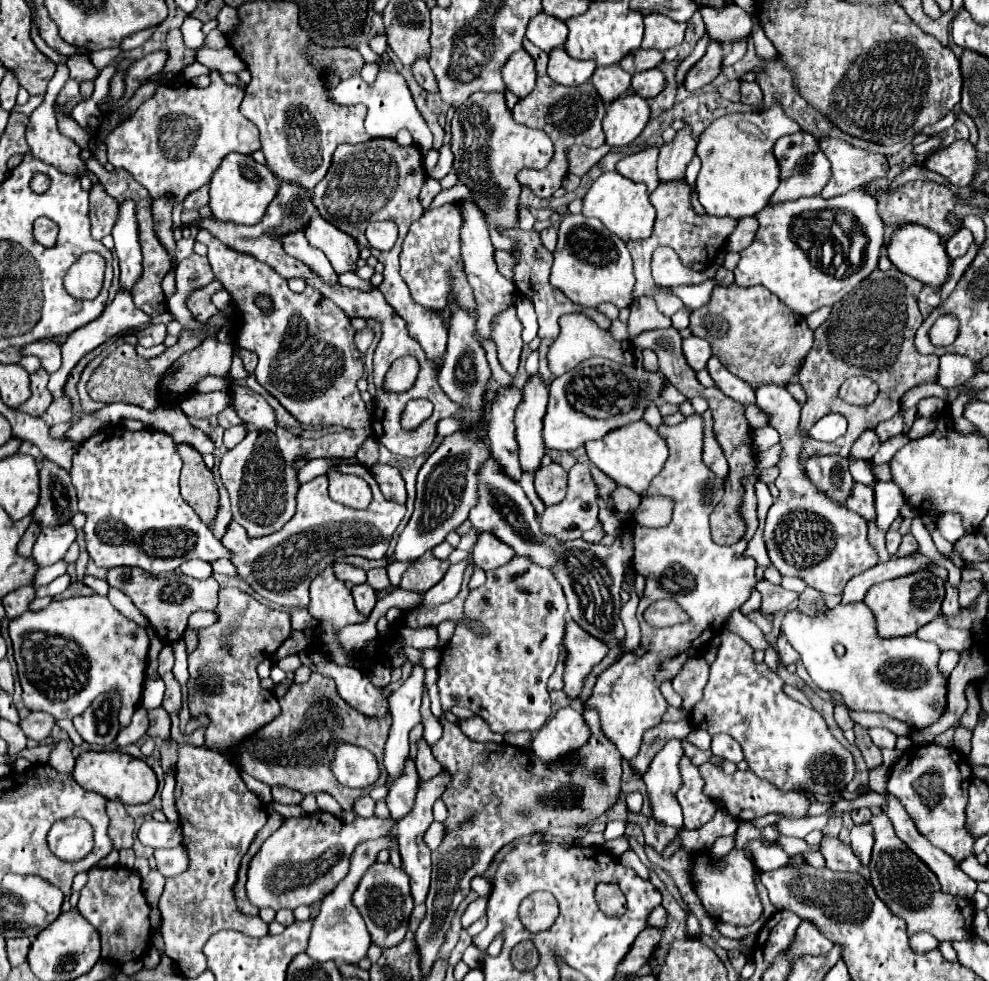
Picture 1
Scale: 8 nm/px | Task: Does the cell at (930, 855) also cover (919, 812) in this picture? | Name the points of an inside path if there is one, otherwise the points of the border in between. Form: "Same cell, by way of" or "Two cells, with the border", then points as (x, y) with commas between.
Two cells, with the border (887, 793), (899, 799), (900, 804), (903, 805), (908, 816), (913, 820), (919, 833), (927, 837), (935, 847), (948, 853), (958, 864)

